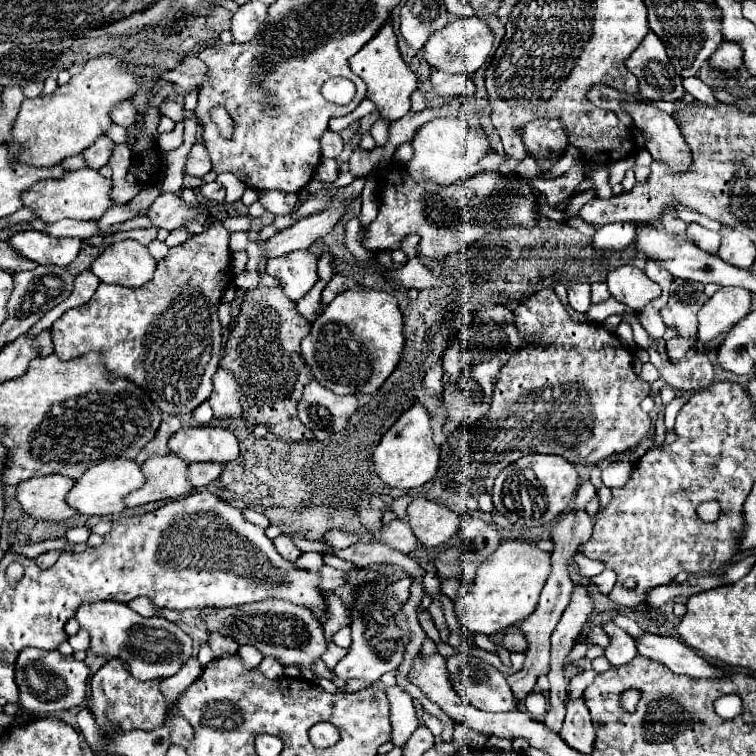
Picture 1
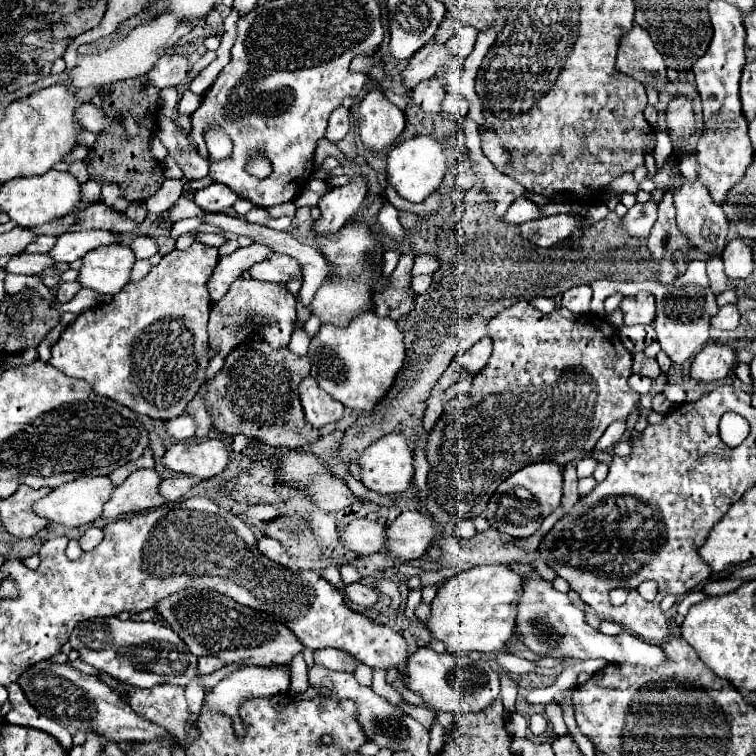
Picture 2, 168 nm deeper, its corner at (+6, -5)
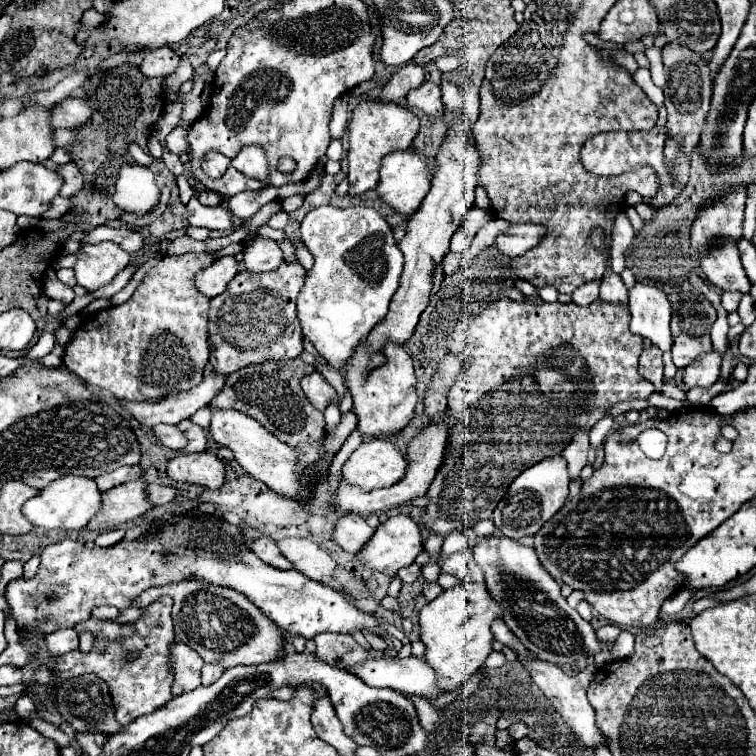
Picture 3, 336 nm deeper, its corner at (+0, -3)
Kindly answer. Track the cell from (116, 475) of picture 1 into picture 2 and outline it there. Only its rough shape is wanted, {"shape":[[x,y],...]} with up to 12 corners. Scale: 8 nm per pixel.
{"shape":[[80,477],[32,505],[36,515],[66,527],[102,515],[114,485]]}

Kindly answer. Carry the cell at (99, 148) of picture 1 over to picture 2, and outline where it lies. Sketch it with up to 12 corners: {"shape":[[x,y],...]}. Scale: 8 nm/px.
{"shape":[[84,161],[72,163],[68,171],[80,183],[88,181]]}

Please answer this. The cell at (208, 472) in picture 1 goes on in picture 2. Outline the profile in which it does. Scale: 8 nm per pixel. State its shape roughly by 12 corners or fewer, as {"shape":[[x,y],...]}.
{"shape":[[176,475],[160,483],[160,495],[178,501],[192,487],[190,475]]}

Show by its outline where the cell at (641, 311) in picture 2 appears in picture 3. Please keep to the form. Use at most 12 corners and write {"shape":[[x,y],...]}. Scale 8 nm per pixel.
{"shape":[[654,285],[628,290],[630,331],[670,351],[672,307]]}

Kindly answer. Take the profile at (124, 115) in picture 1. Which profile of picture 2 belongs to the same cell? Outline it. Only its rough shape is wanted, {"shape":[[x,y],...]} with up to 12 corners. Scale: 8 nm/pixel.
{"shape":[[92,103],[76,107],[76,123],[98,135],[110,121]]}

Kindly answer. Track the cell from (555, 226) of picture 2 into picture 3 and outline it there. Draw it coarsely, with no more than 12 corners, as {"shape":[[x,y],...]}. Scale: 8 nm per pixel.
{"shape":[[516,223],[494,245],[518,257],[546,235],[544,225]]}

